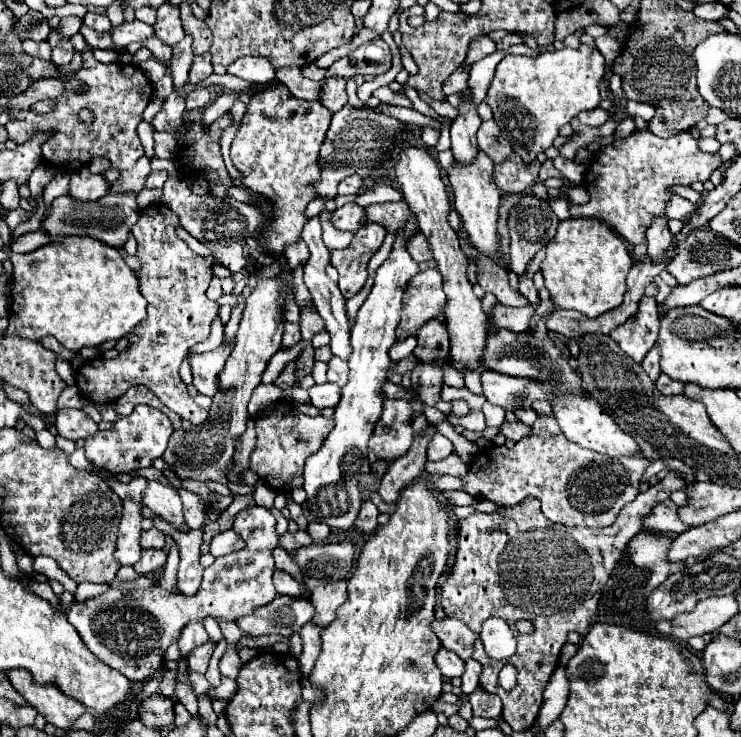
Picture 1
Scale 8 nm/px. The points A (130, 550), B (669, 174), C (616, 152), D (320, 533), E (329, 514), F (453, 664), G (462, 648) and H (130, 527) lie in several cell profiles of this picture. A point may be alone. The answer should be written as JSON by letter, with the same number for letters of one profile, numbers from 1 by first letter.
{"A":1,"B":2,"C":2,"D":3,"E":4,"F":5,"G":6,"H":1}

